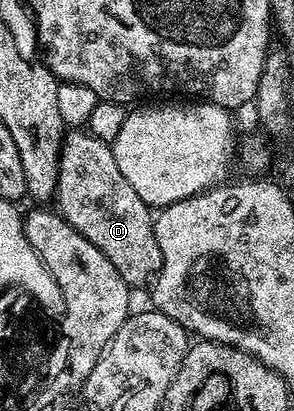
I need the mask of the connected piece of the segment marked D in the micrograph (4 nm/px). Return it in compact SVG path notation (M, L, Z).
M86 129L69 130L60 145L54 203L71 227L110 257L110 265L122 273L129 288L147 284L150 276L160 270L162 253L156 240L153 208L148 206L147 198L122 177L111 146Z

